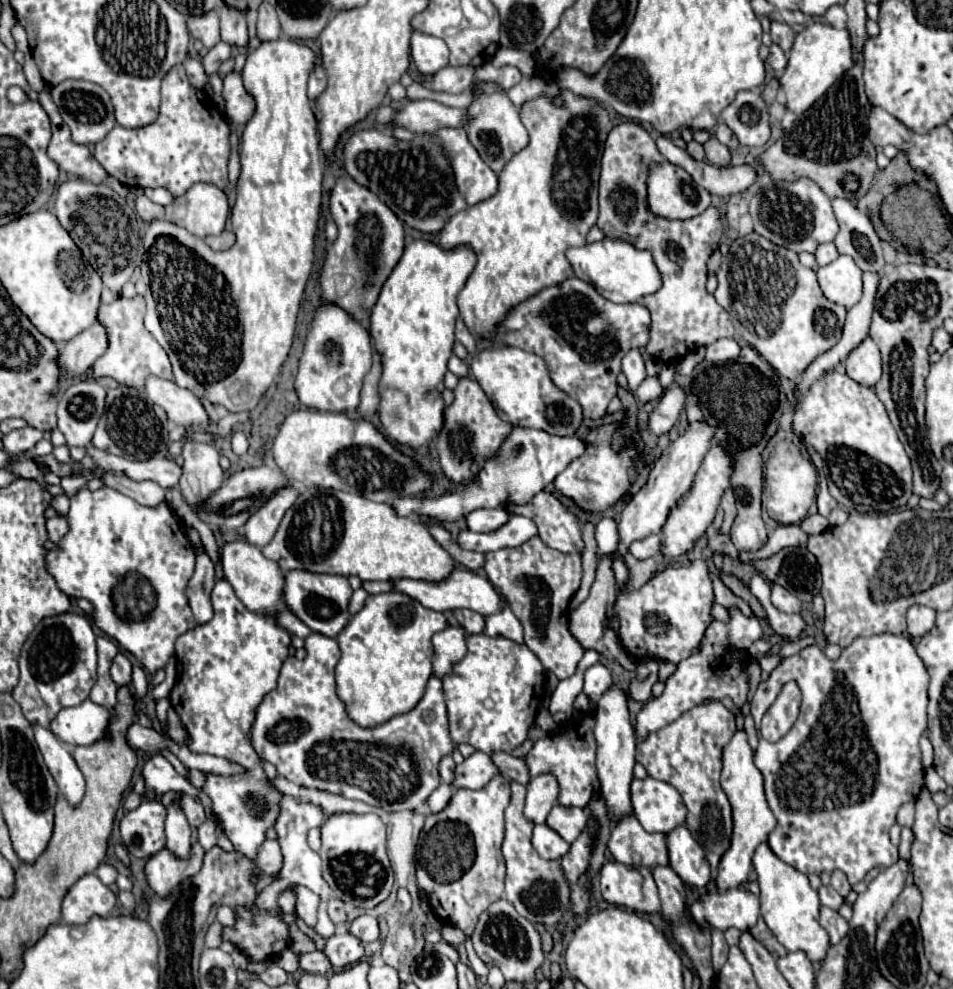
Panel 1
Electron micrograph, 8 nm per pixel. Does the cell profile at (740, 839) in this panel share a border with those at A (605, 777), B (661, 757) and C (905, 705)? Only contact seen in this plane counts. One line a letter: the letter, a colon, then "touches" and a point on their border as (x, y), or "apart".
A: apart
B: touches (727, 800)
C: touches (764, 794)

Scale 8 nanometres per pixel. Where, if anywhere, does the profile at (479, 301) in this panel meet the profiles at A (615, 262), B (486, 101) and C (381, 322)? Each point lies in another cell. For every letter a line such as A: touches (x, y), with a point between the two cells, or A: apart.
A: touches (568, 260)
B: touches (524, 146)
C: touches (471, 271)

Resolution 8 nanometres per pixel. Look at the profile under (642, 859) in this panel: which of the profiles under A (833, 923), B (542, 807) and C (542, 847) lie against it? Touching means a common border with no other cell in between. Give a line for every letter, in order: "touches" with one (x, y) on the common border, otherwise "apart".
A: apart
B: apart
C: apart

